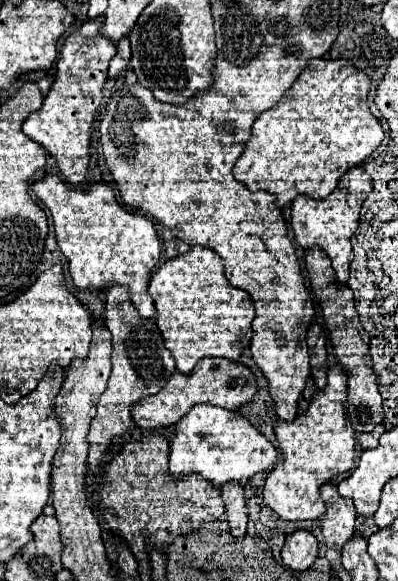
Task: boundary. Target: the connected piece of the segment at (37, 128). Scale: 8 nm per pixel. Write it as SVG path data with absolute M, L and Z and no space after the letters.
M102 17L90 19L64 41L60 59L56 63L58 73L52 89L46 95L40 111L32 113L22 125L22 131L56 159L58 169L72 185L80 185L88 177L92 123L98 107L104 103L102 91L108 79L108 63L116 55L116 45L108 43L108 39L100 35L100 27Z

